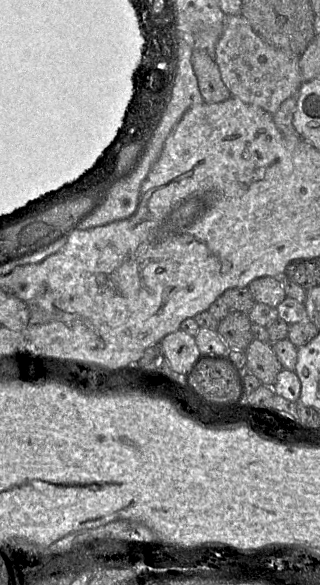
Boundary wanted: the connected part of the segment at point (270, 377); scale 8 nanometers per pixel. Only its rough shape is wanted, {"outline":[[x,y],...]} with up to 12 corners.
{"outline":[[253,339],[246,371],[272,387],[283,368],[272,343]]}

